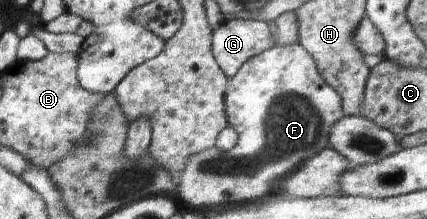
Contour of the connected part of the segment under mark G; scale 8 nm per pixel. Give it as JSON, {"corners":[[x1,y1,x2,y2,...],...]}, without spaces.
{"corners":[[246,17,221,23,213,30,212,47,226,77,236,76,250,59,274,47,273,24]]}

